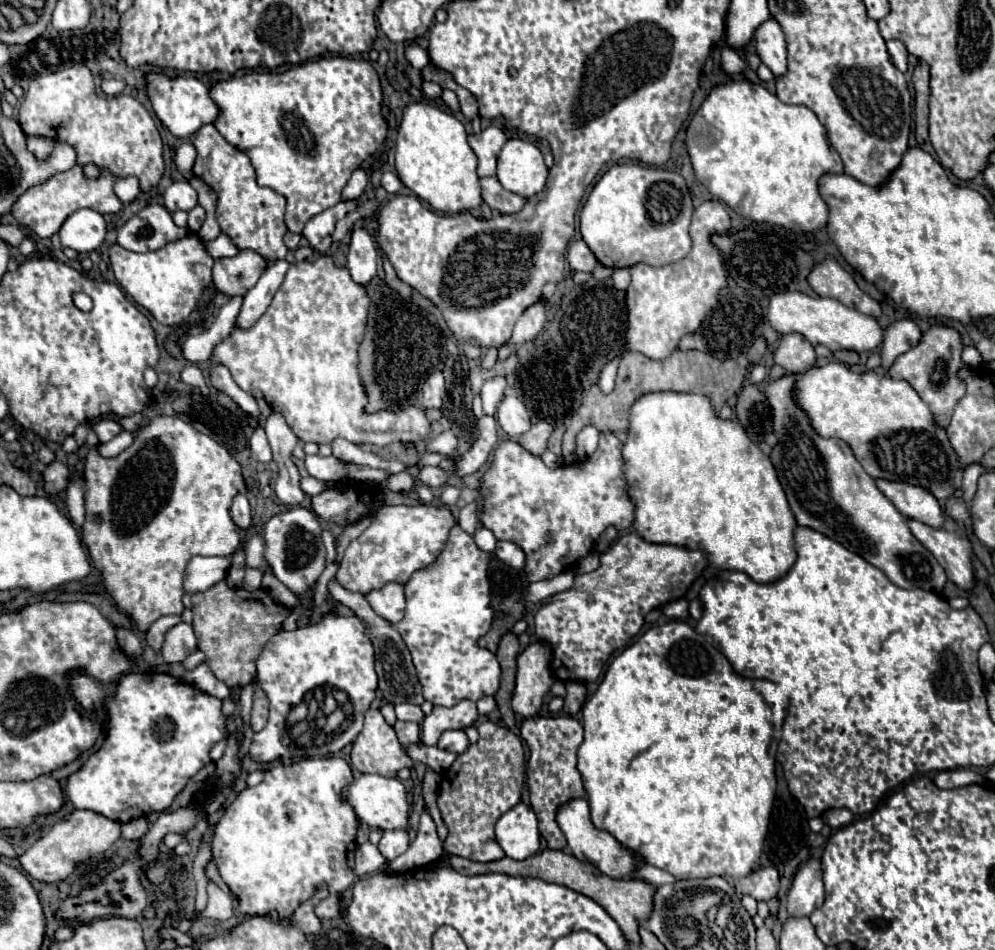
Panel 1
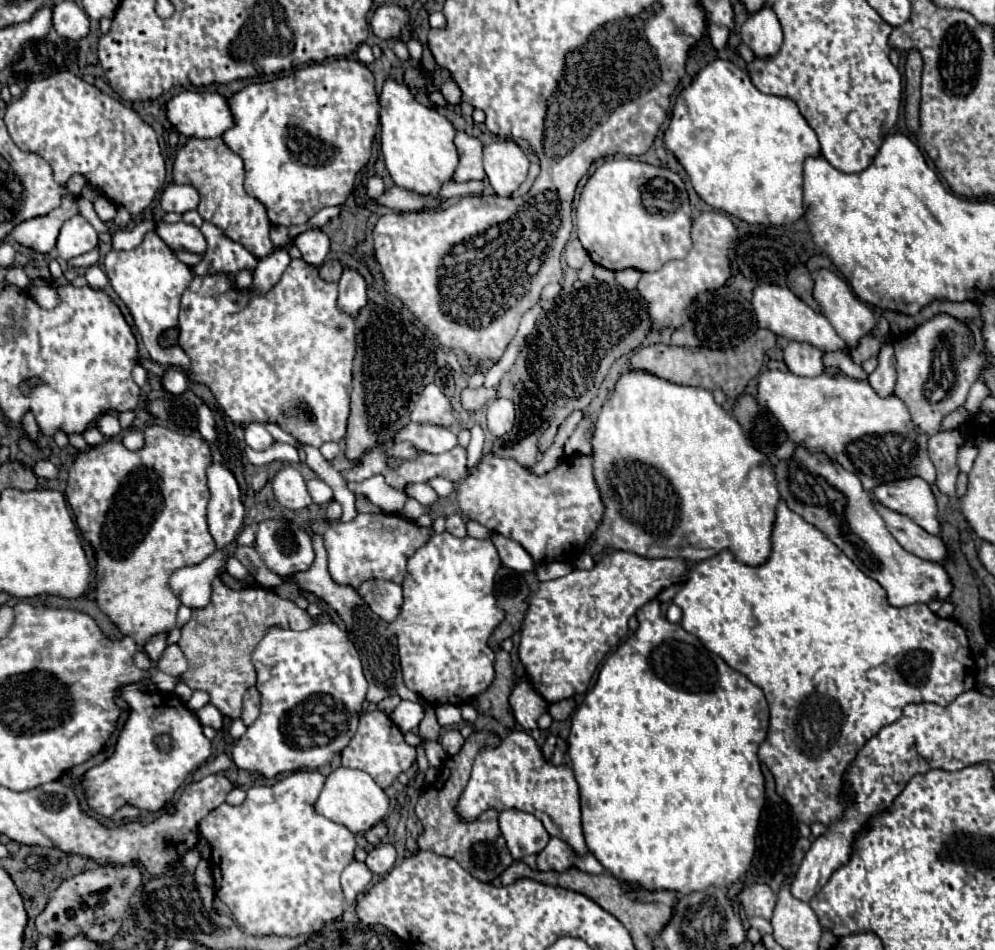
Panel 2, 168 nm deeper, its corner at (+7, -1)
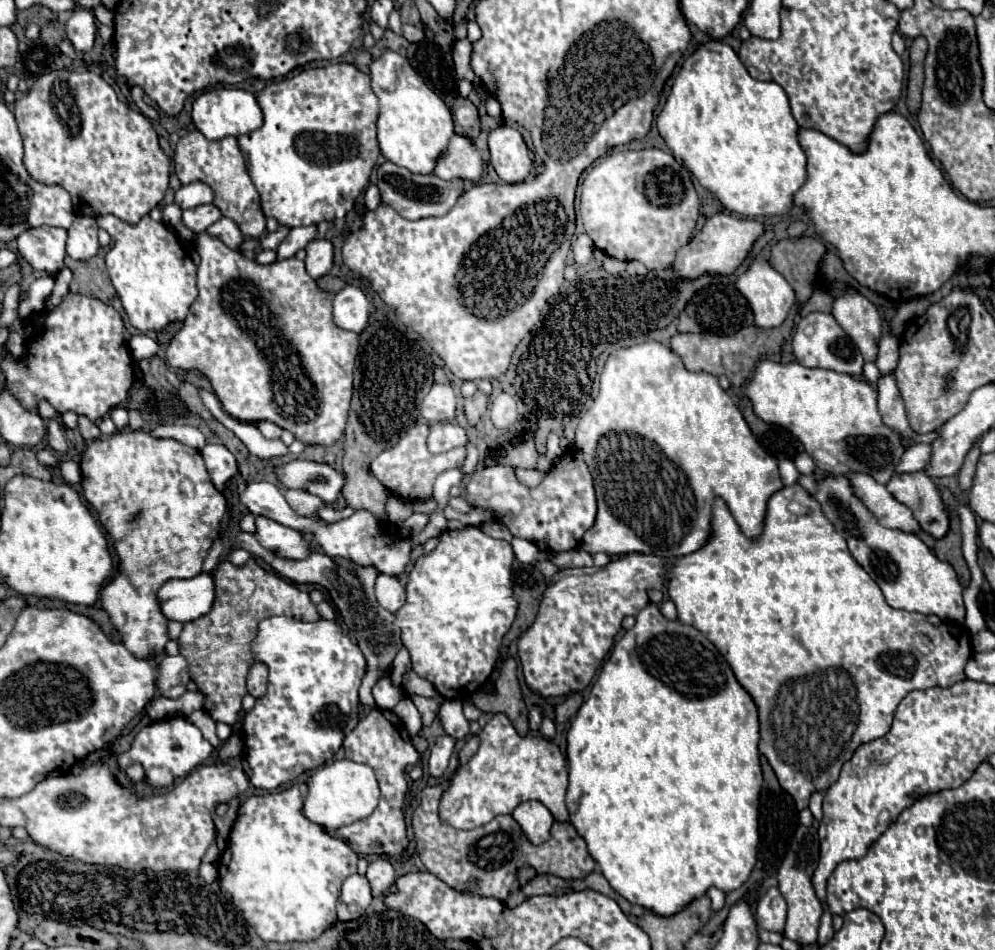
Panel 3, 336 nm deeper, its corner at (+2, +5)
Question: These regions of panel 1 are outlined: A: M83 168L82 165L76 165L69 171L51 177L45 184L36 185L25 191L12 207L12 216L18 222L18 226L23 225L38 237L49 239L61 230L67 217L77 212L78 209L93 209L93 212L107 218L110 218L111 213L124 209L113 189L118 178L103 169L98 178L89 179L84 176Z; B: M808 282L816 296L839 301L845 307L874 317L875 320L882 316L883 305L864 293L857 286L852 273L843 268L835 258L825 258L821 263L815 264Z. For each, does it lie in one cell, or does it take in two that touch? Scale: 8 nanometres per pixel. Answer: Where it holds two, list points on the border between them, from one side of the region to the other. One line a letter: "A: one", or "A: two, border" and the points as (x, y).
A: one
B: one

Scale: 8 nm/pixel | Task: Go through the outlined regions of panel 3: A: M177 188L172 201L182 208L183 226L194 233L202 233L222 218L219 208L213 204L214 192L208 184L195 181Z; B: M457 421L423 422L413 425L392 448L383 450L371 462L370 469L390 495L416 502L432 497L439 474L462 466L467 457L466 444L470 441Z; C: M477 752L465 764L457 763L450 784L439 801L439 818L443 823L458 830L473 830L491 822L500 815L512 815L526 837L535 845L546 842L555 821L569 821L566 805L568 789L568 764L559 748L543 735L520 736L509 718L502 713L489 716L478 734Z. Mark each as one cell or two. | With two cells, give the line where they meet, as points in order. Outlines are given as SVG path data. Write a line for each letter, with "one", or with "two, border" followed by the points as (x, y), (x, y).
A: two, border (212, 203), (203, 203), (182, 210)
B: two, border (429, 422), (427, 448), (432, 453), (446, 451), (457, 446), (465, 447)
C: two, border (512, 814), (512, 811), (522, 801), (538, 799), (556, 820)

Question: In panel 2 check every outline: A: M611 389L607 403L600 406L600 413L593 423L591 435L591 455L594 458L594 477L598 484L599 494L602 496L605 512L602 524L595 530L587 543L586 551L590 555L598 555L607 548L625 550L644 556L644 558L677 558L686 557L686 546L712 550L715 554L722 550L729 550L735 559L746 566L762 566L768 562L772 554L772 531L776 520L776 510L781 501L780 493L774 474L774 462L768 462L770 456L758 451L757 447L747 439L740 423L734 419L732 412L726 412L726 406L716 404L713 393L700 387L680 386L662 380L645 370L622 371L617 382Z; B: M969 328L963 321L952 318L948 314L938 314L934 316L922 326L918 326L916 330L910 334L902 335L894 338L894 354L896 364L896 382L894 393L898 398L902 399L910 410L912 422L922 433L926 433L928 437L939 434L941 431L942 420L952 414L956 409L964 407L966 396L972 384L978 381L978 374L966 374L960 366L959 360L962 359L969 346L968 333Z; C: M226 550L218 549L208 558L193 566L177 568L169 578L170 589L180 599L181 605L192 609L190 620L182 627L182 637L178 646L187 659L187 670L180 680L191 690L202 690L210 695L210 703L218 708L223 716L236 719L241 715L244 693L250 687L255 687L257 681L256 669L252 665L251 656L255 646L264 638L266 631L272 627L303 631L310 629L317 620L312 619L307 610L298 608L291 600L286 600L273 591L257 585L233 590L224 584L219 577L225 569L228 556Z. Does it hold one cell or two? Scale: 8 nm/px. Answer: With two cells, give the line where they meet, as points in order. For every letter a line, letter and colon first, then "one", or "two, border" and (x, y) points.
A: one
B: one
C: two, border (218, 577), (211, 582), (209, 602), (201, 607), (192, 609)

